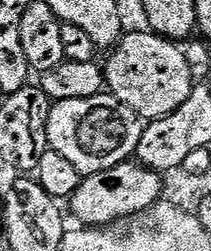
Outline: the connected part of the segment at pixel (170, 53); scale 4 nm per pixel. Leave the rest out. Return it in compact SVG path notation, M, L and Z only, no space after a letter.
M150 29L142 30L124 34L108 54L112 55L105 62L105 87L121 105L133 109L140 120L150 121L173 113L173 109L181 109L189 97L193 80L191 63L183 56L178 42L156 35Z

